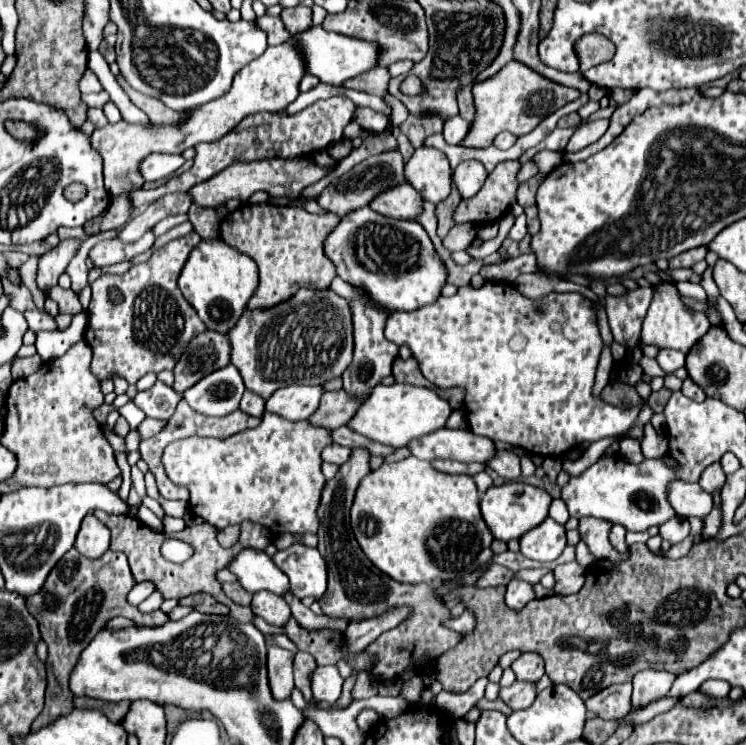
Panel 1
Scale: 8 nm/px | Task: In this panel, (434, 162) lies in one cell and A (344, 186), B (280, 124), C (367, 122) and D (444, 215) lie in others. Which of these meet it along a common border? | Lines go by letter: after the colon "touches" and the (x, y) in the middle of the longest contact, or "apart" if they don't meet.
A: touches (404, 173)
B: apart
C: apart
D: touches (447, 197)

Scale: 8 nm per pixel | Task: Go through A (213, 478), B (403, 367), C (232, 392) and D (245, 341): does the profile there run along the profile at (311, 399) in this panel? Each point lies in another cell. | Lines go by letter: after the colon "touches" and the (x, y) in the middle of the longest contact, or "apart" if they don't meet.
A: touches (285, 417)
B: apart
C: apart
D: touches (294, 384)

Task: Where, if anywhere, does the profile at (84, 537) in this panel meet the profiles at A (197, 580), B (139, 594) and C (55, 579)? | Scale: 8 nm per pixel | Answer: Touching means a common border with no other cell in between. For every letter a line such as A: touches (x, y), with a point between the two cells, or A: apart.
A: touches (104, 525)
B: apart
C: touches (89, 557)

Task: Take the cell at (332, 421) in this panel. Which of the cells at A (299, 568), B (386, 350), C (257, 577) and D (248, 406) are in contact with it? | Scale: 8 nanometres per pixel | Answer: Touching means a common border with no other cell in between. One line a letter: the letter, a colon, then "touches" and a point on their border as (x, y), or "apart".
A: apart
B: touches (353, 394)
C: apart
D: apart

